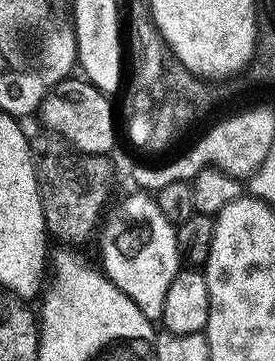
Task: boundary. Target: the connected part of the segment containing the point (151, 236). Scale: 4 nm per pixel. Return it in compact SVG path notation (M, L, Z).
M148 193L128 195L103 220L100 237L100 259L102 270L108 280L142 313L147 319L160 321L166 309L166 289L170 289L170 281L182 269L180 250L176 244L176 227L158 209L155 198Z

